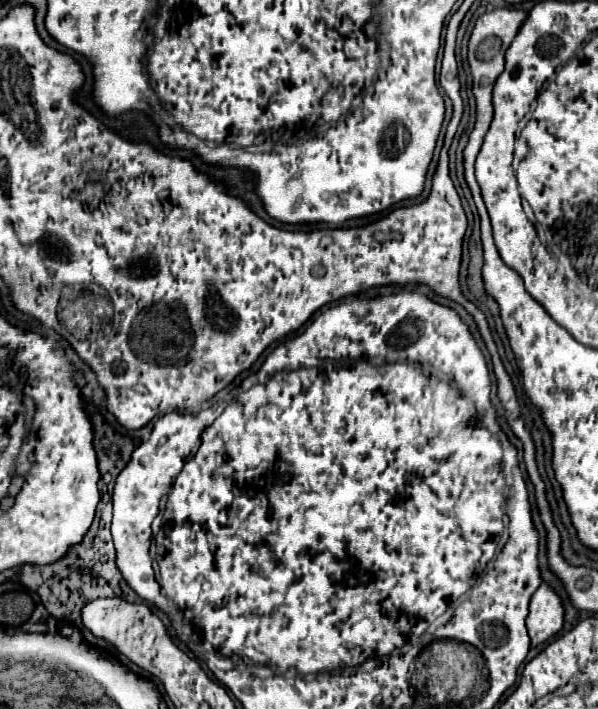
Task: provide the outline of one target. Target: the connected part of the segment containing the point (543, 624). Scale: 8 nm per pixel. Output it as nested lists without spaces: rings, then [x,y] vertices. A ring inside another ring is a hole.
[[[541,584],[541,588],[531,598],[529,616],[525,624],[531,638],[531,648],[543,644],[545,640],[549,640],[561,630],[563,606],[561,606],[559,596],[547,584]]]

